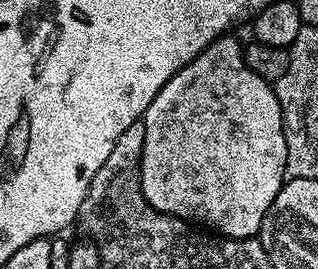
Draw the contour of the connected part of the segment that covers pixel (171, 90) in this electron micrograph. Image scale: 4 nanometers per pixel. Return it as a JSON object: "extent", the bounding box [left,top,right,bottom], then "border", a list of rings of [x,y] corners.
{"extent":[140,33,288,239],"border":[[[229,33],[215,39],[202,54],[194,57],[194,61],[190,61],[190,65],[186,65],[181,71],[174,73],[174,77],[170,77],[170,81],[166,81],[166,85],[162,85],[158,97],[154,97],[154,101],[150,101],[142,120],[146,129],[146,137],[140,158],[140,188],[148,204],[162,213],[173,215],[176,219],[191,221],[196,225],[203,225],[215,234],[223,235],[225,239],[250,239],[259,236],[262,221],[266,217],[270,205],[274,205],[274,197],[278,197],[278,193],[284,188],[286,182],[284,166],[288,156],[288,146],[284,136],[282,109],[273,84],[258,77],[258,73],[254,73],[254,69],[250,69],[250,65],[246,65],[244,47],[234,36],[235,34]]]}

